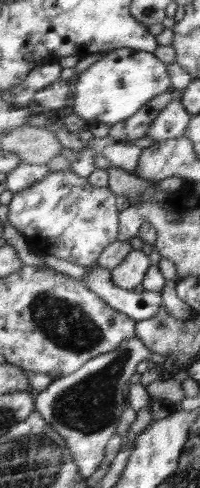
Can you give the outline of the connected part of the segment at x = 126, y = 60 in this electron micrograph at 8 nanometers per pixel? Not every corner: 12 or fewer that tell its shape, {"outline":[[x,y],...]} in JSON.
{"outline":[[118,48],[75,76],[73,114],[116,124],[171,89],[154,53]]}

